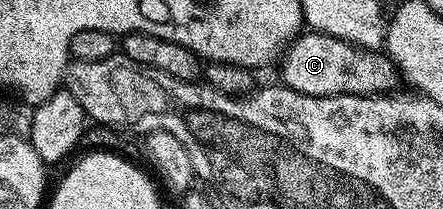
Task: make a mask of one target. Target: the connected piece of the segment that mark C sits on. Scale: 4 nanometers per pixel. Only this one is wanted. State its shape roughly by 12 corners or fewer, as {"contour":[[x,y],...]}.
{"contour":[[303,30],[281,82],[312,97],[390,93],[381,50]]}

